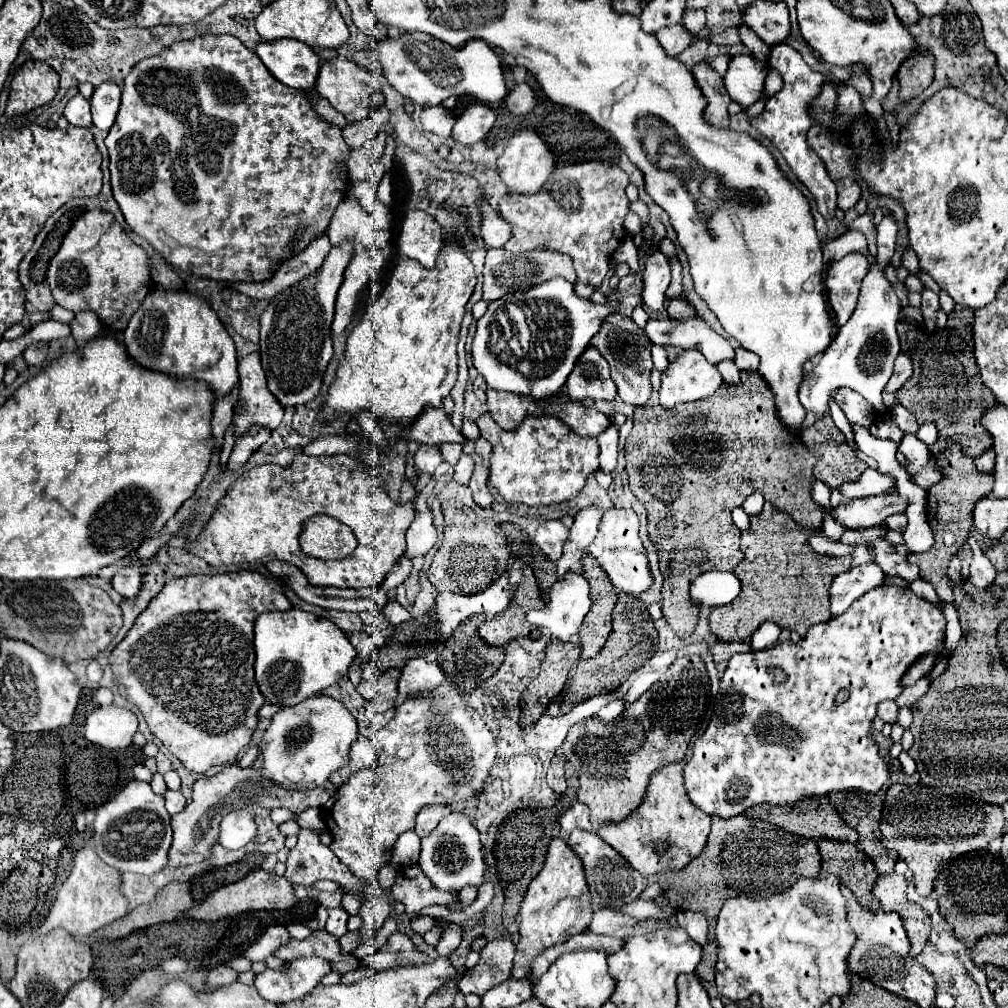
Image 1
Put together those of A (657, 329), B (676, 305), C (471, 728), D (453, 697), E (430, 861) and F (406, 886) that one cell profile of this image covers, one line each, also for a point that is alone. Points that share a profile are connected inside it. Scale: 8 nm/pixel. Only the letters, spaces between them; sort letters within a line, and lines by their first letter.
A
B
C D
E
F

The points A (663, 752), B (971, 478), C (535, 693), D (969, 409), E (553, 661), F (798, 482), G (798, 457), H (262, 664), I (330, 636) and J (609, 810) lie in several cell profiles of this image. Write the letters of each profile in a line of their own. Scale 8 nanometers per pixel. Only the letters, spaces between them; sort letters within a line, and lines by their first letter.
A J
B
C E
D
F G
H I

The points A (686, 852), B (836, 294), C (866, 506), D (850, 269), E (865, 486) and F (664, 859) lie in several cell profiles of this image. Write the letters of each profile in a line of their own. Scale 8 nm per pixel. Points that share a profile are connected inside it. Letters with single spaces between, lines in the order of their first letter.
A F
B D
C
E

